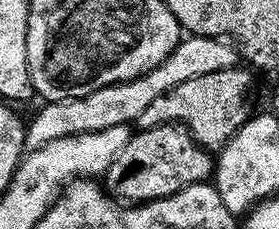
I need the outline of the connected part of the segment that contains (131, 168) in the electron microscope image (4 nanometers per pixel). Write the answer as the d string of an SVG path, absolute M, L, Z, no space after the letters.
M174 123L134 132L127 147L119 151L115 163L111 163L109 170L103 174L103 185L122 202L140 203L175 195L188 185L208 182L214 173L214 158L189 134L188 129Z

